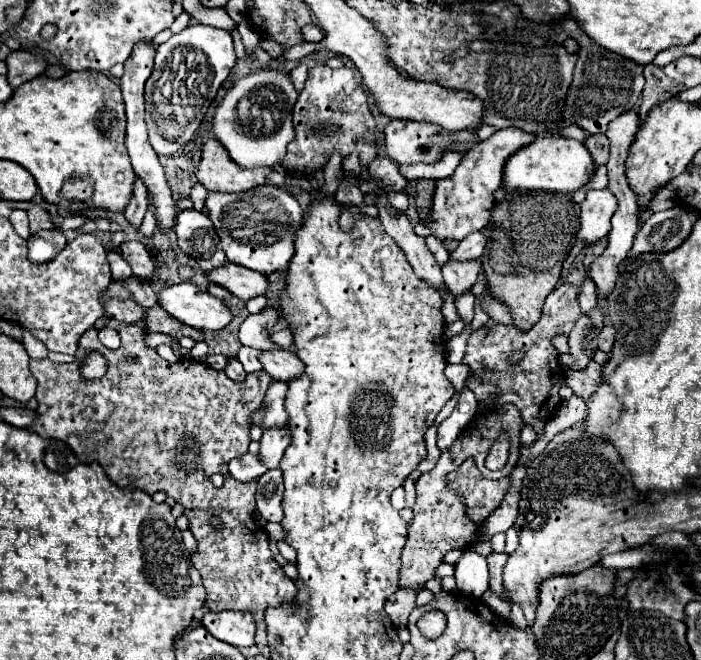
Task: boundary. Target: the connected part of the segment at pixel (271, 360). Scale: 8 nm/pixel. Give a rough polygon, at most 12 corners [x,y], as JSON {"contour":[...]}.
{"contour":[[291,349],[263,351],[259,361],[277,381],[299,377],[305,367]]}

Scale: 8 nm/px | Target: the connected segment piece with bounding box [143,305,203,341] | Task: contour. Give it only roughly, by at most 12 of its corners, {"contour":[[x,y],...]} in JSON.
{"contour":[[151,307],[143,325],[173,339],[191,337],[201,341],[203,333],[171,319],[161,307]]}

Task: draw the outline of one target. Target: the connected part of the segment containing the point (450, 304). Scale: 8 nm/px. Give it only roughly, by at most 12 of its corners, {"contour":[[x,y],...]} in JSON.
{"contour":[[447,293],[443,301],[445,323],[453,323],[459,319],[455,301]]}

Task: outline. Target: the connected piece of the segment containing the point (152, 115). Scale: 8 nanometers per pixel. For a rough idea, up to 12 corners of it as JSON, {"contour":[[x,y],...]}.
{"contour":[[187,27],[145,85],[155,153],[191,141],[235,59],[231,33]]}

